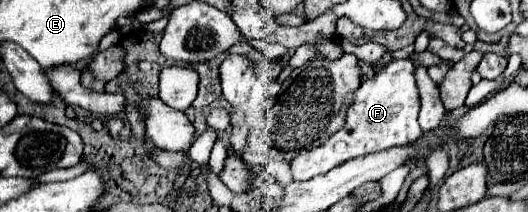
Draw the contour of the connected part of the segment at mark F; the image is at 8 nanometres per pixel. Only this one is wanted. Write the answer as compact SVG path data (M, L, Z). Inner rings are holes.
M395 60L373 78L361 82L351 106L347 108L345 126L335 132L323 146L306 146L297 158L291 160L293 180L309 180L315 174L325 174L333 166L347 162L369 152L387 150L391 146L405 146L421 138L423 130L417 122L419 116L419 92L415 84L415 68L411 60Z

